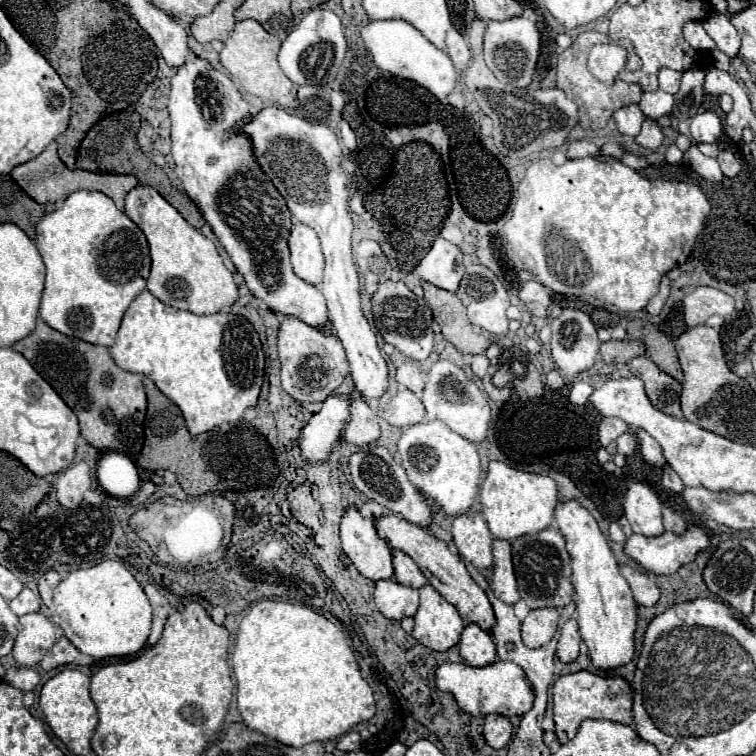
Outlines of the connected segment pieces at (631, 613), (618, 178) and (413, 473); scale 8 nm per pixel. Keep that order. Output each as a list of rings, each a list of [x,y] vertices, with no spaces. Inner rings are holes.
[[[577,500],[561,502],[555,508],[555,522],[561,534],[567,540],[567,552],[571,556],[571,582],[575,588],[575,604],[577,604],[577,622],[579,634],[589,648],[589,656],[595,668],[609,670],[631,662],[633,658],[633,634],[635,634],[635,618],[637,606],[631,594],[627,580],[621,576],[611,546],[607,538],[599,530],[597,520],[591,516],[587,508],[583,508]]]
[[[493,132],[489,137],[480,135],[479,139],[505,166],[515,191],[511,220],[505,223],[503,229],[511,250],[519,256],[523,268],[533,272],[551,292],[582,297],[582,300],[591,298],[595,306],[611,304],[621,312],[621,317],[626,312],[643,310],[649,298],[657,294],[661,276],[689,258],[695,238],[699,236],[711,210],[709,200],[695,184],[647,180],[613,156],[599,154],[593,158],[568,160],[559,146],[541,150],[527,158],[509,158],[495,146]]]
[[[437,420],[409,426],[397,442],[397,452],[399,462],[409,474],[409,480],[413,480],[413,484],[437,506],[441,506],[445,514],[459,516],[473,506],[481,478],[479,454],[473,442],[455,434],[451,428]]]

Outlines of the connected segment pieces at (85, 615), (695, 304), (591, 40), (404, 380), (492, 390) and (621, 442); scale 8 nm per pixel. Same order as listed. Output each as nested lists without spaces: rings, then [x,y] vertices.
[[[105,560],[93,568],[83,568],[71,572],[53,590],[53,622],[59,624],[69,638],[69,642],[83,654],[93,658],[125,657],[141,652],[147,644],[151,632],[151,604],[143,592],[143,586],[135,580],[131,570],[117,560]]]
[[[709,286],[695,288],[691,294],[683,298],[683,318],[687,326],[705,324],[705,320],[713,314],[727,316],[733,312],[733,308],[735,300],[729,294]]]
[[[581,32],[573,46],[567,48],[565,52],[559,54],[559,62],[557,62],[557,88],[565,90],[565,94],[575,100],[579,104],[579,112],[581,112],[581,120],[579,124],[587,130],[601,130],[607,126],[607,120],[611,118],[611,114],[621,108],[621,106],[629,106],[629,104],[637,104],[641,100],[641,86],[639,84],[623,84],[623,82],[617,82],[613,86],[607,86],[607,84],[601,84],[589,70],[587,70],[587,56],[589,56],[589,50],[595,46],[595,44],[601,44],[601,42],[613,42],[611,36],[607,34],[599,34],[599,32]]]
[[[407,362],[407,364],[403,364],[403,366],[397,368],[397,380],[401,384],[405,384],[413,392],[421,392],[421,388],[425,386],[421,370],[415,364],[411,364],[411,362]]]
[[[491,368],[491,370],[483,376],[485,392],[487,392],[487,394],[489,394],[489,398],[491,398],[491,400],[495,400],[495,402],[507,402],[507,400],[509,400],[509,396],[511,396],[511,388],[509,388],[509,386],[505,386],[505,388],[497,388],[497,386],[493,386],[493,382],[491,382],[493,372],[495,372],[495,368]]]
[[[625,432],[625,434],[621,434],[617,438],[617,450],[619,450],[619,454],[631,456],[635,452],[635,448],[637,448],[637,442],[635,442],[635,436],[631,432]]]

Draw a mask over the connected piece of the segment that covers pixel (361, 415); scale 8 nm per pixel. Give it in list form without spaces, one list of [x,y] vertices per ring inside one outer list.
[[[353,398],[349,406],[349,420],[343,426],[343,436],[355,446],[369,446],[379,438],[377,414],[361,400]]]

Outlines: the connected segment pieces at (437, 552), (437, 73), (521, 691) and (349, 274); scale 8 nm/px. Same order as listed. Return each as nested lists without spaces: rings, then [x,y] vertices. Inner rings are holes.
[[[385,514],[385,516],[379,516],[375,518],[377,522],[377,534],[379,538],[383,538],[389,548],[393,550],[401,550],[405,554],[409,554],[417,566],[421,568],[421,572],[425,574],[425,578],[429,580],[429,584],[447,600],[451,602],[459,616],[465,620],[465,622],[471,622],[471,624],[477,624],[481,630],[485,632],[491,632],[493,626],[495,626],[495,612],[493,612],[493,606],[485,594],[485,590],[481,586],[475,584],[475,580],[469,576],[467,568],[465,568],[465,562],[461,560],[461,556],[457,554],[451,554],[447,544],[435,536],[431,536],[425,528],[421,526],[415,526],[411,522],[407,522],[405,518],[397,516],[397,514]]]
[[[373,20],[361,28],[361,38],[379,70],[399,78],[413,80],[427,88],[431,94],[435,94],[439,100],[455,88],[457,70],[451,58],[443,50],[433,46],[413,24],[405,20]]]
[[[495,662],[491,666],[485,668],[473,668],[467,664],[443,664],[437,670],[437,678],[435,678],[437,688],[451,692],[457,700],[457,704],[473,714],[473,716],[487,716],[487,714],[501,714],[505,718],[511,716],[521,716],[525,712],[529,712],[533,708],[533,688],[525,676],[525,672],[513,664],[513,662]]]
[[[267,106],[255,116],[251,116],[245,124],[237,124],[225,130],[223,138],[231,138],[233,134],[239,132],[247,134],[247,138],[251,140],[257,164],[269,176],[279,194],[285,198],[287,208],[295,216],[295,220],[311,226],[317,232],[325,254],[321,292],[327,300],[329,320],[335,328],[335,334],[339,336],[347,352],[347,362],[351,368],[355,388],[359,390],[363,400],[381,398],[387,390],[389,370],[385,358],[381,356],[377,336],[361,310],[359,274],[351,258],[353,222],[347,206],[349,180],[341,168],[343,150],[337,134],[325,124],[311,124],[275,106]]]

